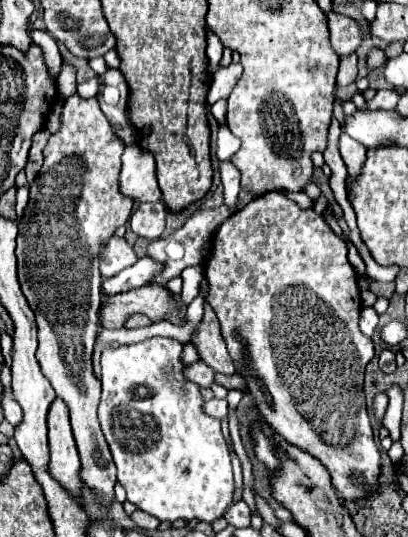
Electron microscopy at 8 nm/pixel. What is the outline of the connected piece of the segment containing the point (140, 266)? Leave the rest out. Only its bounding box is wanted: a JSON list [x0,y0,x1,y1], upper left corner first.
[103,256,161,296]

